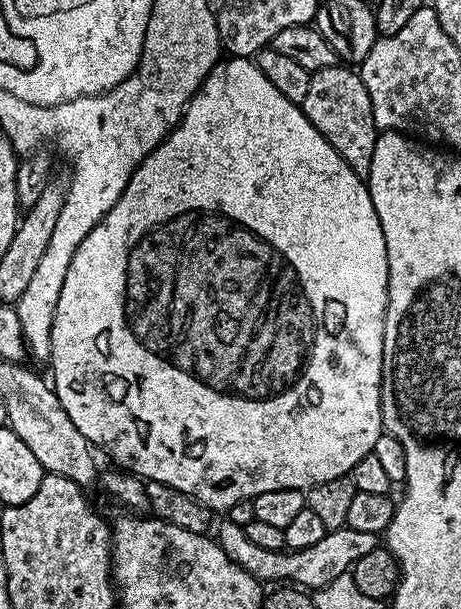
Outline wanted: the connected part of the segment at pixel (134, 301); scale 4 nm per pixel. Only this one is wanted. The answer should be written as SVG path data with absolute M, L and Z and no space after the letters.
M250 57L223 58L208 73L196 94L190 98L186 112L178 126L166 136L160 144L132 173L120 201L112 205L109 213L99 221L92 233L80 241L76 253L72 257L72 265L68 265L68 277L64 277L64 289L60 289L60 301L56 301L56 313L52 321L52 349L48 366L54 370L52 386L58 395L60 405L64 405L64 413L72 417L72 425L80 429L83 437L95 448L103 447L119 468L125 469L131 475L138 476L143 481L172 485L172 489L180 489L180 493L188 493L193 499L198 499L211 512L229 512L236 501L256 498L260 493L268 493L271 489L296 489L301 491L320 485L320 481L332 481L341 475L349 475L351 469L360 461L360 457L373 452L376 441L384 434L382 425L382 346L384 345L384 317L386 316L386 290L388 289L388 249L384 241L384 229L380 225L380 217L376 217L376 209L372 205L369 186L363 176L352 173L350 166L320 137L320 133L308 121L301 106L288 97L282 96L272 81L260 73L260 69Z

